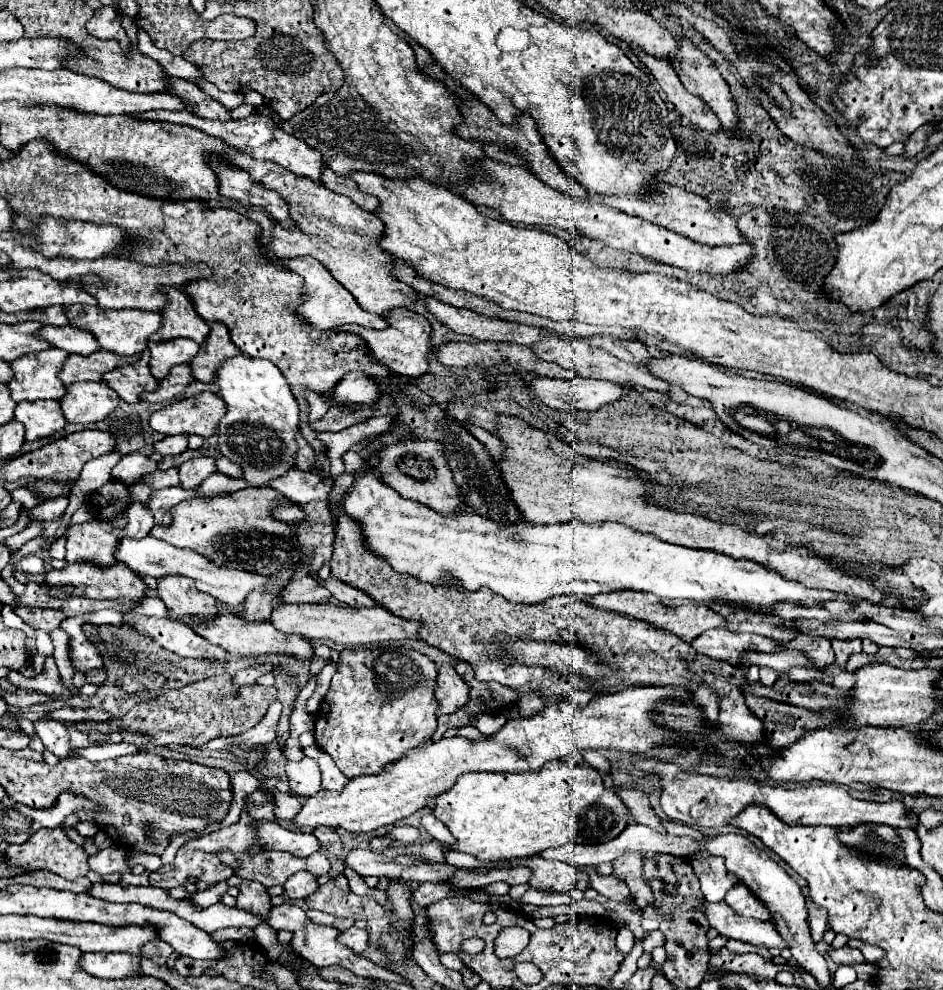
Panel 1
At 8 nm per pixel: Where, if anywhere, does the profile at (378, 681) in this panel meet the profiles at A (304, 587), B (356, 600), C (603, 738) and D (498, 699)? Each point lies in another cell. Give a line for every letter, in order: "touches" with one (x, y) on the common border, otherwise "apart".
A: apart
B: apart
C: touches (390, 762)
D: touches (436, 728)

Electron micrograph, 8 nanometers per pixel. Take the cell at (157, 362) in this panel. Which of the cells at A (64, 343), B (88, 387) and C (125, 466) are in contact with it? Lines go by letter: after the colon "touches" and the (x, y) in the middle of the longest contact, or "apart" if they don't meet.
A: apart
B: apart
C: apart

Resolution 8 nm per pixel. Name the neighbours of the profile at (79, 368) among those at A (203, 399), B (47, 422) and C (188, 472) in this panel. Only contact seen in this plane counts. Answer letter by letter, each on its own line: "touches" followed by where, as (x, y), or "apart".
A: apart
B: apart
C: apart

